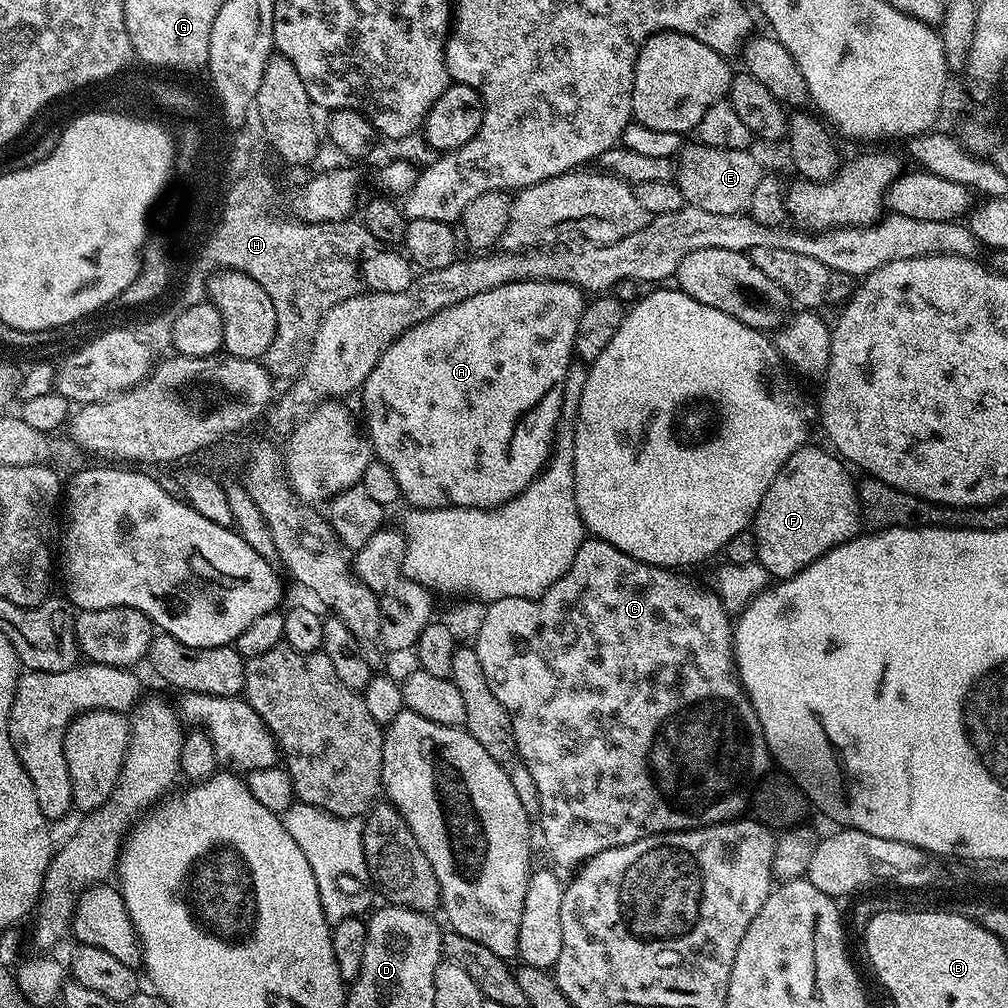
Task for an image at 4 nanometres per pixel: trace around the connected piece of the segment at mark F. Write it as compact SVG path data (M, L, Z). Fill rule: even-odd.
M812 447L790 454L786 466L770 482L770 490L766 490L754 517L758 563L777 581L789 580L831 548L853 540L862 528L858 484L852 481L853 473L827 447Z

